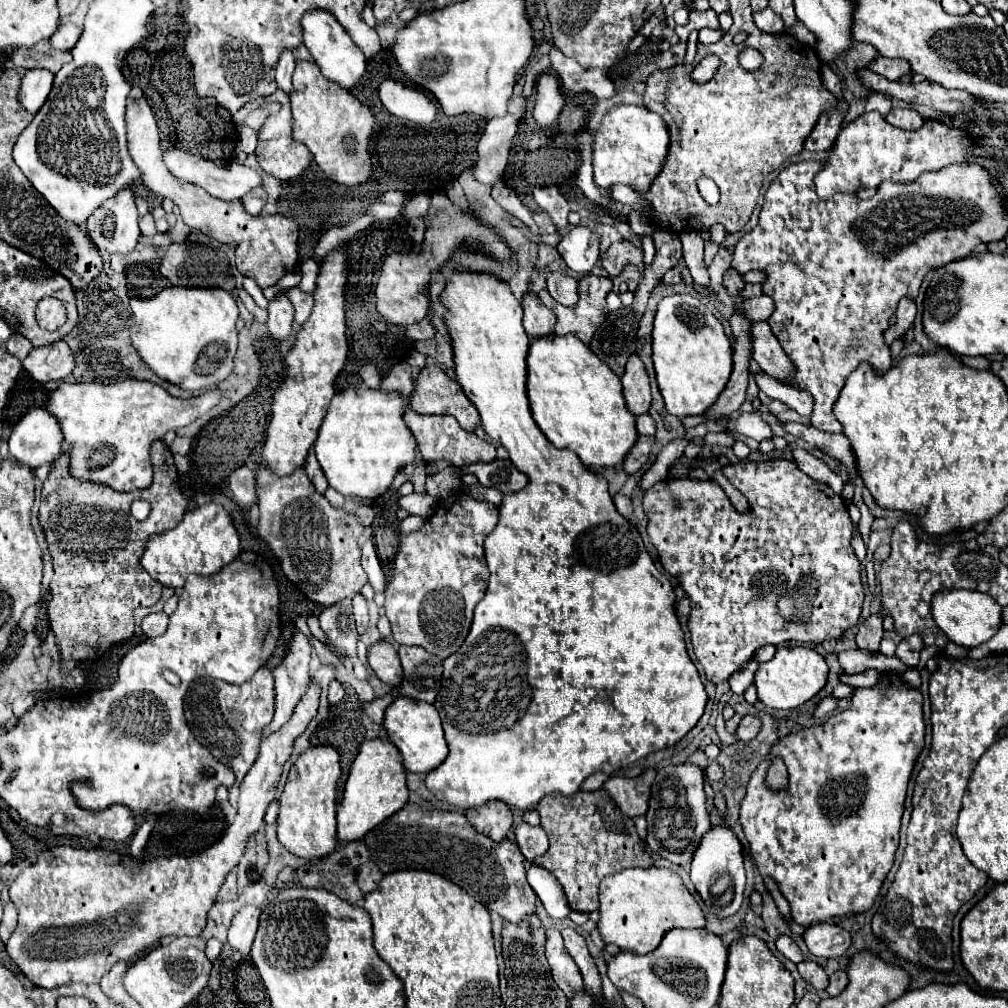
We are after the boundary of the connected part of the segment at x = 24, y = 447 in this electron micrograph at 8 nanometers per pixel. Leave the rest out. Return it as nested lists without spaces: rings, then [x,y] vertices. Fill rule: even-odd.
[[[43,408],[31,410],[13,428],[9,436],[9,450],[17,462],[25,462],[33,468],[45,462],[53,462],[61,454],[61,428],[57,426],[57,418],[53,418],[53,414],[49,414]]]

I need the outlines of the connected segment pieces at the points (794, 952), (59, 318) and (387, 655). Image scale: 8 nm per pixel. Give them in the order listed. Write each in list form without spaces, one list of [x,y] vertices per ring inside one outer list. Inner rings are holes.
[[[777,936],[777,938],[775,938],[775,946],[777,946],[777,950],[779,950],[785,958],[789,958],[789,960],[795,962],[795,964],[799,964],[799,962],[803,960],[801,948],[797,946],[795,938],[791,938],[791,936]]]
[[[44,297],[36,308],[36,320],[39,326],[45,330],[57,330],[65,324],[65,306],[56,298]]]
[[[385,640],[375,642],[367,650],[367,660],[369,660],[369,666],[379,676],[381,682],[385,682],[389,686],[399,686],[403,670],[401,670],[401,664],[399,664],[397,650],[389,642],[385,642]]]

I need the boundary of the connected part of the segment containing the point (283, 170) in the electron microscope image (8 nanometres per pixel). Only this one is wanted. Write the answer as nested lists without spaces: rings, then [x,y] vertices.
[[[278,88],[272,95],[257,98],[257,100],[253,100],[253,102],[246,104],[244,107],[247,109],[251,109],[251,107],[262,107],[263,101],[279,102],[283,104],[283,108],[277,114],[269,116],[263,122],[263,126],[259,128],[259,140],[257,140],[257,152],[255,152],[257,154],[257,162],[259,162],[259,166],[261,166],[263,172],[275,176],[277,180],[281,180],[281,182],[293,180],[293,178],[301,176],[307,170],[307,166],[311,164],[311,154],[309,154],[307,146],[301,146],[299,142],[293,142],[293,136],[291,136],[293,134],[293,117],[288,95],[282,89]]]

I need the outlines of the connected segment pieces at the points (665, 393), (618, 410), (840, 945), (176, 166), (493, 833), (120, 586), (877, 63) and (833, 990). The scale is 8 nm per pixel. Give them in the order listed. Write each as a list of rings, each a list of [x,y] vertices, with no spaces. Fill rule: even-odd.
[[[691,294],[667,296],[657,306],[651,344],[657,384],[667,412],[679,418],[703,414],[725,388],[733,368],[731,342],[723,324],[699,298]]]
[[[547,334],[531,340],[529,352],[527,352],[527,398],[529,408],[533,414],[535,424],[539,430],[547,436],[547,440],[555,448],[567,448],[573,450],[585,466],[595,468],[607,468],[607,466],[621,466],[625,452],[629,452],[629,446],[637,440],[635,430],[635,418],[629,414],[623,398],[623,388],[619,376],[605,366],[591,350],[585,346],[577,336],[557,336]]]
[[[813,924],[803,932],[803,940],[817,958],[839,958],[851,946],[851,934],[833,924]]]
[[[171,148],[165,152],[165,164],[167,168],[181,180],[185,182],[193,182],[201,188],[205,188],[209,194],[221,198],[221,200],[239,200],[243,198],[249,190],[253,190],[255,186],[261,186],[261,176],[243,166],[243,164],[229,164],[229,166],[217,166],[209,160],[203,160],[199,154],[189,154],[189,152],[183,152],[183,150],[177,150],[177,148]]]
[[[485,802],[483,806],[475,806],[465,810],[465,816],[473,824],[473,828],[495,842],[503,840],[513,824],[513,814],[511,808],[505,802]]]
[[[161,440],[151,444],[151,462],[155,482],[149,490],[115,492],[93,482],[77,482],[67,472],[63,456],[43,482],[45,502],[41,502],[39,508],[39,522],[47,546],[51,552],[73,552],[73,566],[67,554],[53,556],[55,574],[51,578],[51,600],[47,604],[51,630],[55,632],[55,642],[63,660],[63,672],[73,670],[77,662],[101,658],[113,644],[131,638],[133,610],[139,606],[153,606],[161,598],[163,586],[149,578],[139,560],[153,534],[163,534],[181,522],[187,510],[187,498],[179,488],[173,454]],[[135,498],[143,498],[151,504],[151,514],[143,522],[135,520],[129,512]]]
[[[885,56],[873,60],[873,62],[869,64],[869,70],[877,72],[877,74],[889,78],[889,80],[899,80],[899,78],[903,78],[905,74],[911,72],[911,70],[909,70],[909,64],[907,64],[905,60],[901,60],[901,58],[885,58]]]
[[[833,972],[829,980],[831,980],[829,986],[827,986],[829,996],[837,996],[837,994],[841,994],[841,992],[845,990],[845,986],[847,986],[847,974],[845,974],[845,972]]]

